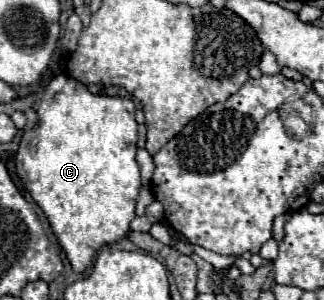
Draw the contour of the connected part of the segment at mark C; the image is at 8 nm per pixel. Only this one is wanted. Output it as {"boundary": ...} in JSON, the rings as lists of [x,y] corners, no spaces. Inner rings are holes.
{"boundary":[[[60,73],[48,83],[36,109],[38,125],[22,135],[20,149],[16,153],[16,173],[24,181],[32,199],[46,213],[52,231],[76,273],[82,273],[90,267],[92,257],[102,245],[124,239],[130,231],[128,223],[134,219],[136,199],[142,185],[136,163],[138,123],[134,111],[136,105],[132,99],[94,95],[84,83]]]}

